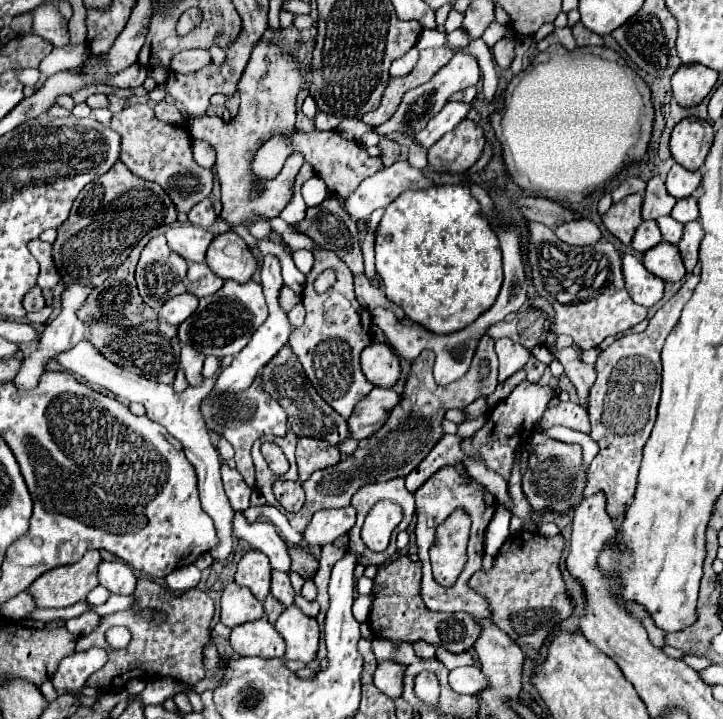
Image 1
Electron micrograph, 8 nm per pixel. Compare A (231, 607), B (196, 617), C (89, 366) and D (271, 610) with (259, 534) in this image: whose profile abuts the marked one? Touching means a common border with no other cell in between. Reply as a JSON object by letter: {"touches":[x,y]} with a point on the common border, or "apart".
{"A":"apart","B":"apart","C":{"touches":[232,521]},"D":"apart"}

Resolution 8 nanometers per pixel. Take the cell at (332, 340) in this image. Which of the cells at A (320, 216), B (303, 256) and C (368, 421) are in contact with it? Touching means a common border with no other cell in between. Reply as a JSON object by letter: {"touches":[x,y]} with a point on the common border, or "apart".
{"A":{"touches":[339,257]},"B":{"touches":[312,263]},"C":{"touches":[359,401]}}

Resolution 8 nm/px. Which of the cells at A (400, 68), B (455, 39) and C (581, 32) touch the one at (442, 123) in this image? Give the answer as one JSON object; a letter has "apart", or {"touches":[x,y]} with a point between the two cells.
{"A":"apart","B":"apart","C":"apart"}

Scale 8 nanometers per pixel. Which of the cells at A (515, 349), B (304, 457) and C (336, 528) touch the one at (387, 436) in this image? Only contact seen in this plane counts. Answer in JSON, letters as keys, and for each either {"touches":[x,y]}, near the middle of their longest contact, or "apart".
{"A":{"touches":[497,359]},"B":{"touches":[323,468]},"C":{"touches":[323,509]}}

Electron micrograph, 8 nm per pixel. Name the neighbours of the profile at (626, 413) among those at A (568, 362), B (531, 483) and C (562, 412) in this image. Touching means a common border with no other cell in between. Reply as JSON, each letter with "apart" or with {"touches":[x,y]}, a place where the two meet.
{"A":{"touches":[592,385]},"B":{"touches":[584,483]},"C":{"touches":[588,420]}}

